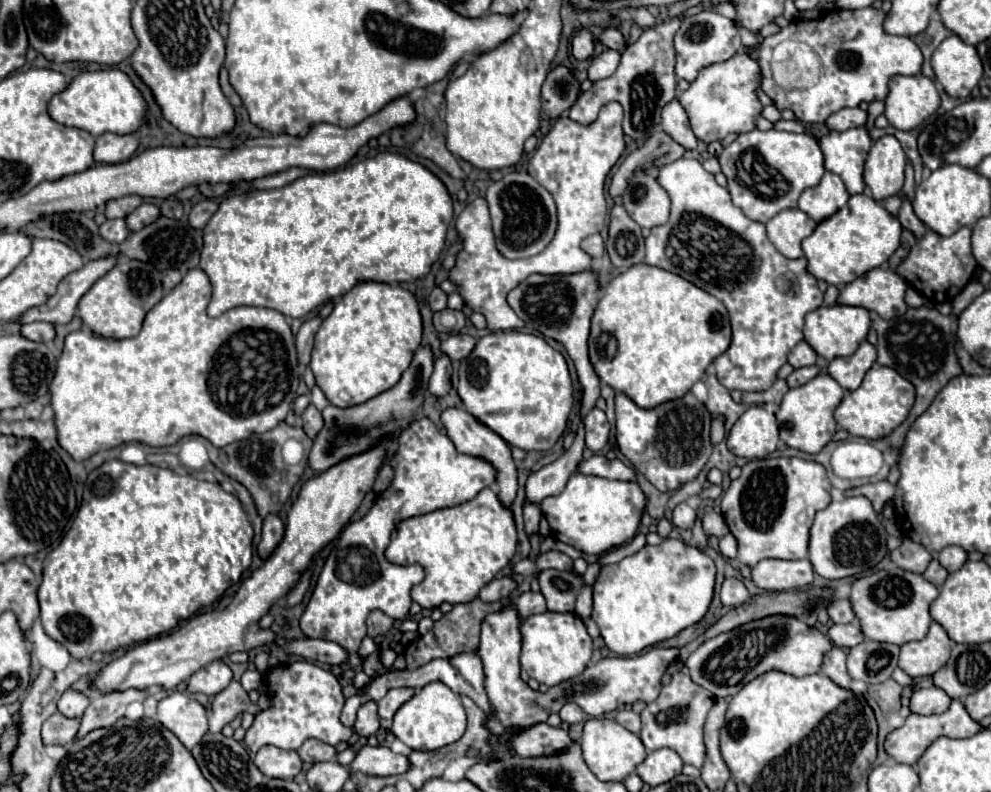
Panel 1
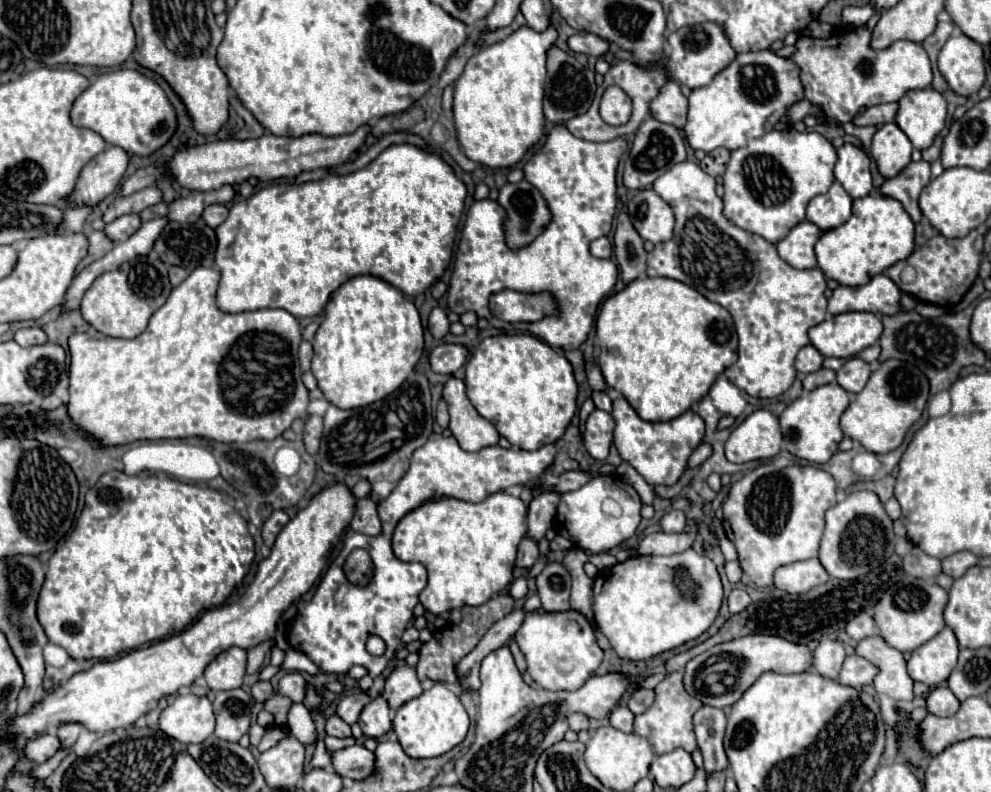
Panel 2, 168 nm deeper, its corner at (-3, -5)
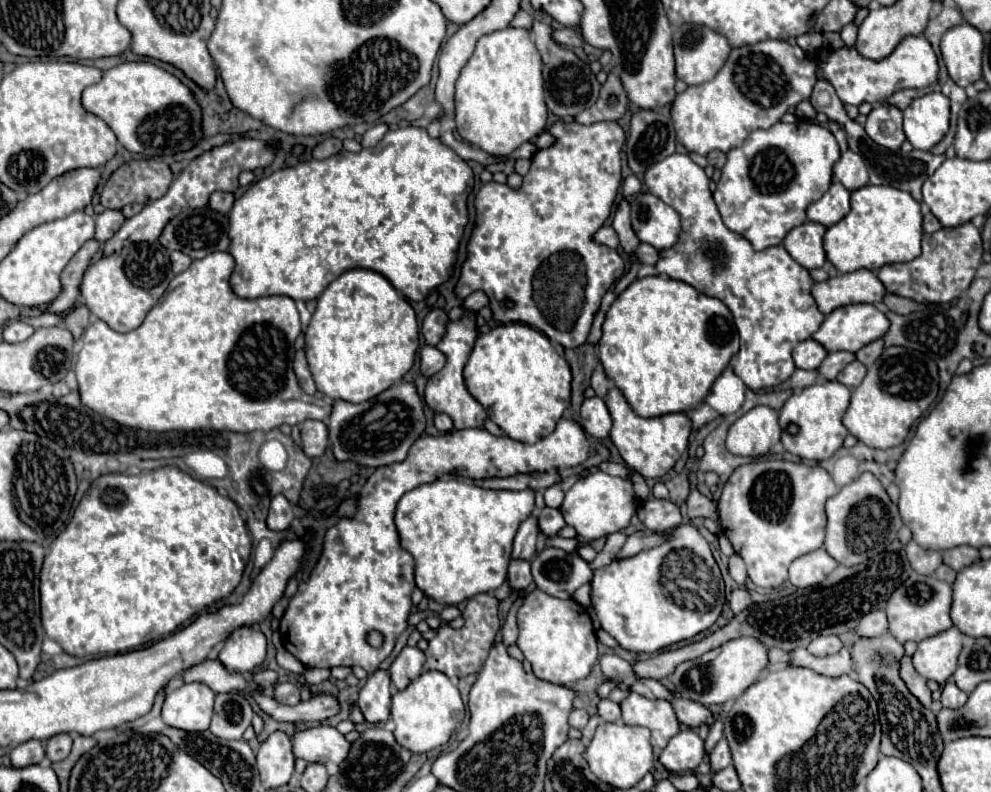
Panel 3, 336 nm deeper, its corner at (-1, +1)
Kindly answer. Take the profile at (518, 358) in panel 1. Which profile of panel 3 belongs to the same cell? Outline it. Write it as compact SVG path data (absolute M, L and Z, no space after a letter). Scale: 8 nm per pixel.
M500 324L481 334L463 368L469 394L513 440L537 442L549 436L571 398L571 368L543 332L527 324Z

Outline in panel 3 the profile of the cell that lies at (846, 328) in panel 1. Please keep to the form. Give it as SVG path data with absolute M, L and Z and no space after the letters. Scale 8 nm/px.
M849 304L843 308L837 308L835 312L827 314L821 328L813 334L813 340L817 340L819 344L823 344L827 348L827 352L837 352L837 350L845 350L845 352L857 352L863 346L867 346L869 342L881 338L887 330L889 330L889 320L887 316L873 304Z

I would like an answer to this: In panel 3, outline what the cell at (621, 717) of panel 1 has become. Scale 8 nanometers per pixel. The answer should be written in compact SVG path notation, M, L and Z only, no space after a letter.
M599 700L597 708L599 708L601 720L605 720L605 722L617 722L617 720L621 718L621 708L619 708L619 704L615 704L615 702L611 702L611 700Z

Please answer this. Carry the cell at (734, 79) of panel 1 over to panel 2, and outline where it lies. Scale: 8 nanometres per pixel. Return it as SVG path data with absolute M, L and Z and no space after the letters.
M771 50L737 54L709 86L691 90L685 138L693 150L711 152L719 146L737 150L749 140L771 132L787 108L799 100L803 100L799 70L787 58L775 56Z

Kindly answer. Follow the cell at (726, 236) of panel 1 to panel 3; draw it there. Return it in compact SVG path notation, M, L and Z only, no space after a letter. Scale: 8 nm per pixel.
M671 154L663 158L661 162L655 162L645 170L645 186L651 194L661 198L665 204L671 204L679 216L681 216L681 236L675 248L669 248L667 252L661 252L661 258L657 262L657 272L661 276L669 276L675 280L681 280L685 284L691 284L705 296L719 298L733 314L735 326L741 336L741 350L731 358L729 368L751 388L751 390L765 390L771 386L777 386L785 382L797 368L793 362L793 348L801 340L811 338L817 328L823 322L823 314L819 312L813 296L811 296L811 276L807 268L797 264L789 252L783 246L767 248L761 252L755 252L747 240L743 240L739 234L731 232L713 202L713 194L709 192L709 178L701 166L697 166L689 154Z

